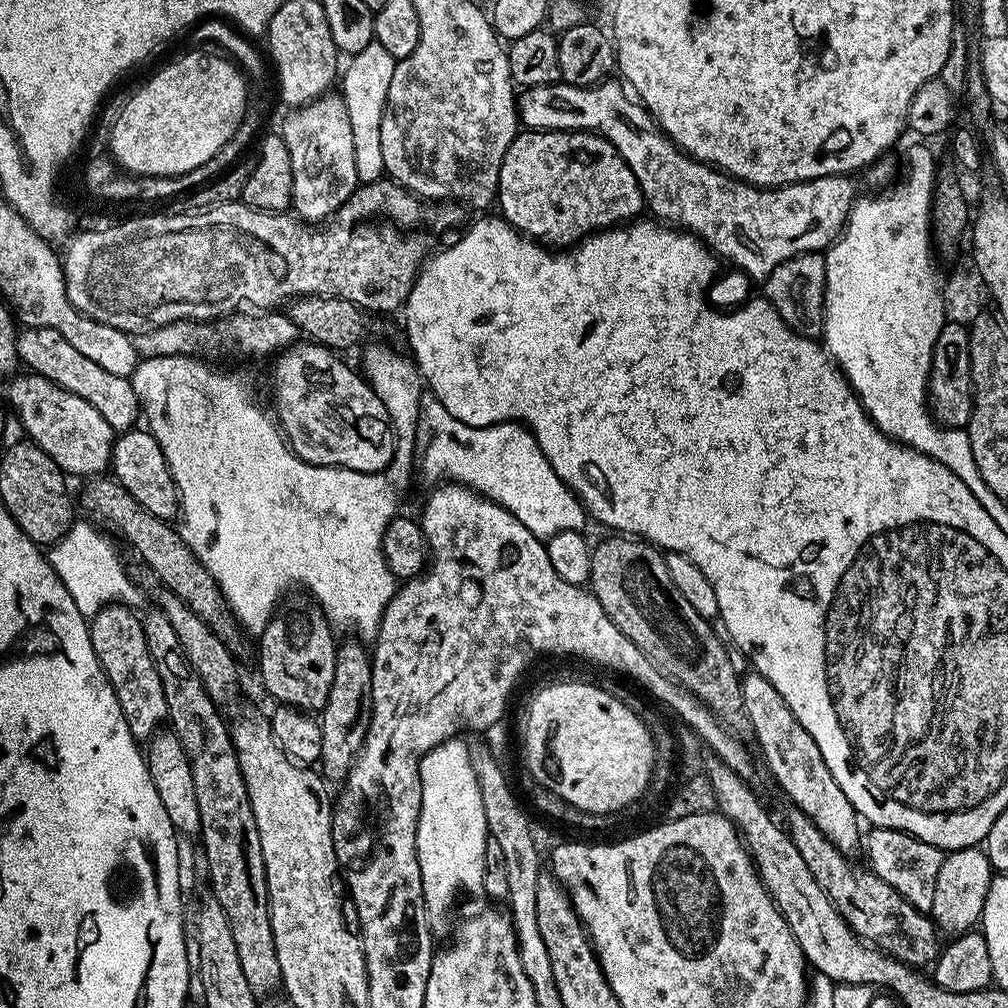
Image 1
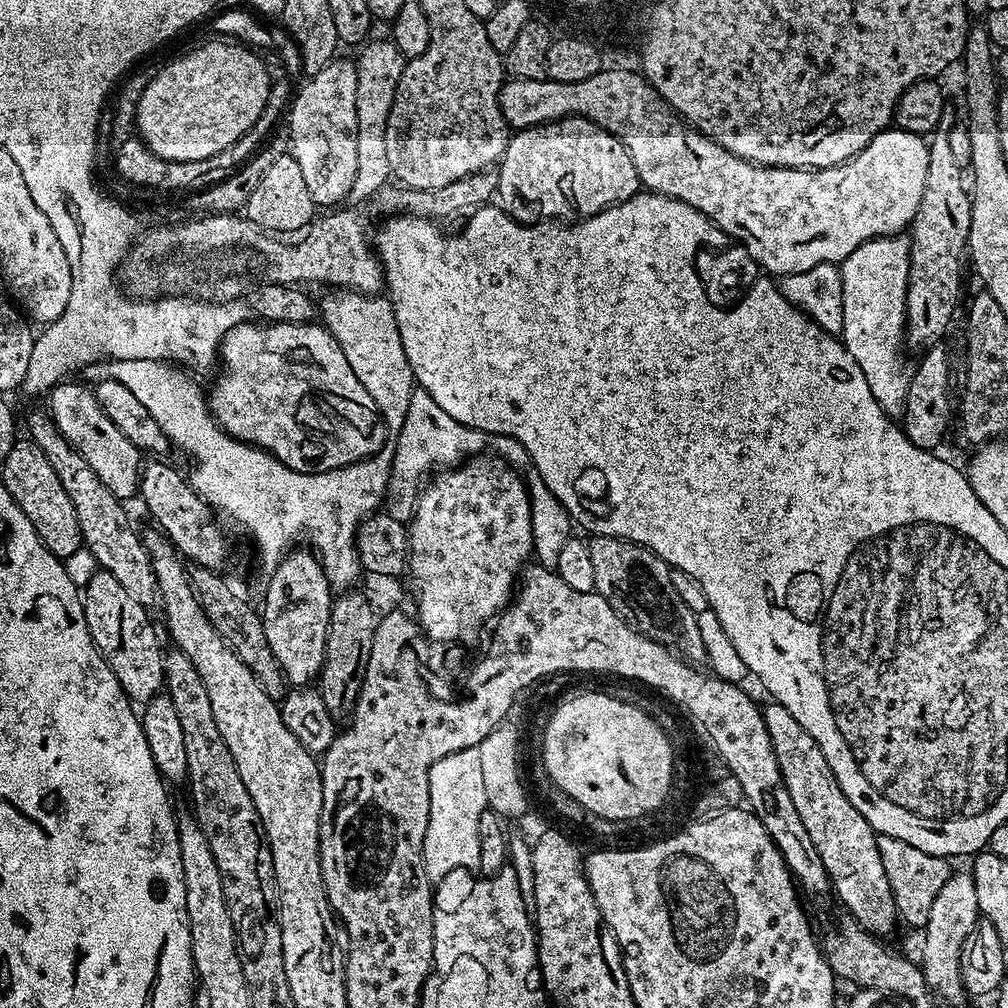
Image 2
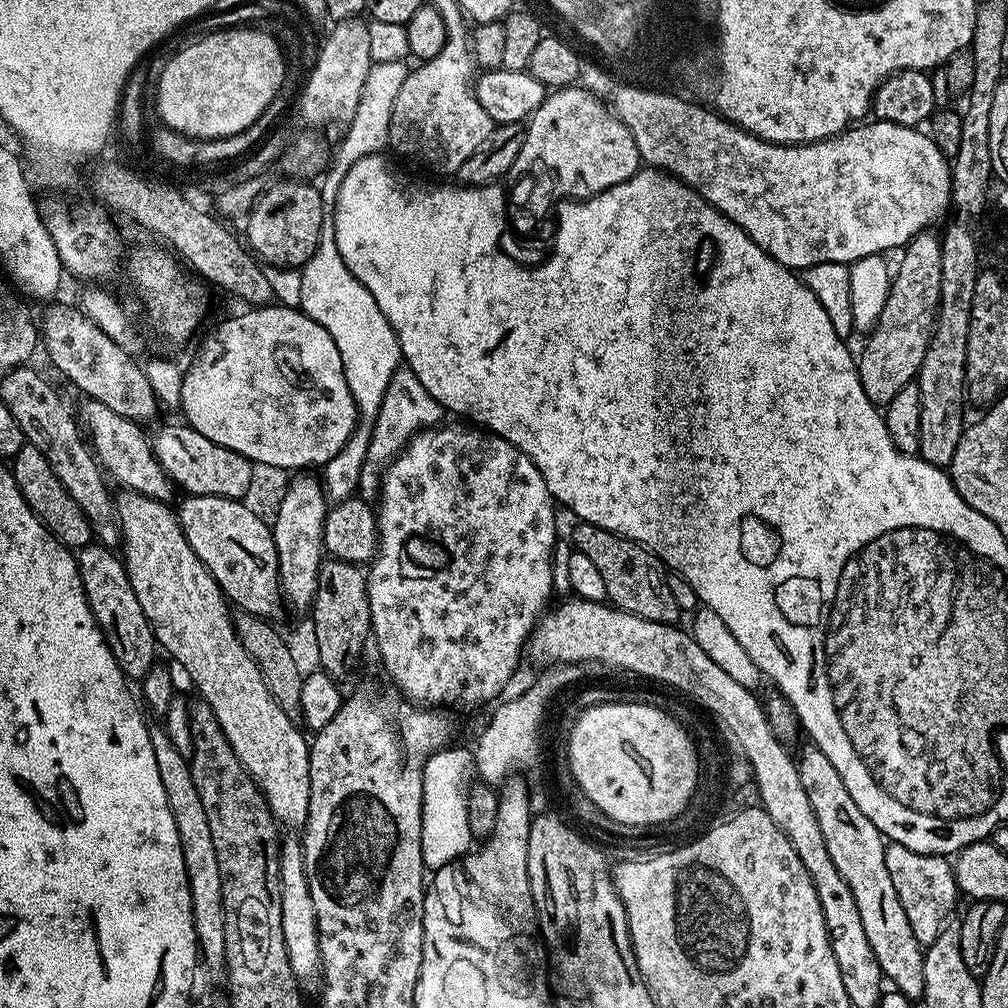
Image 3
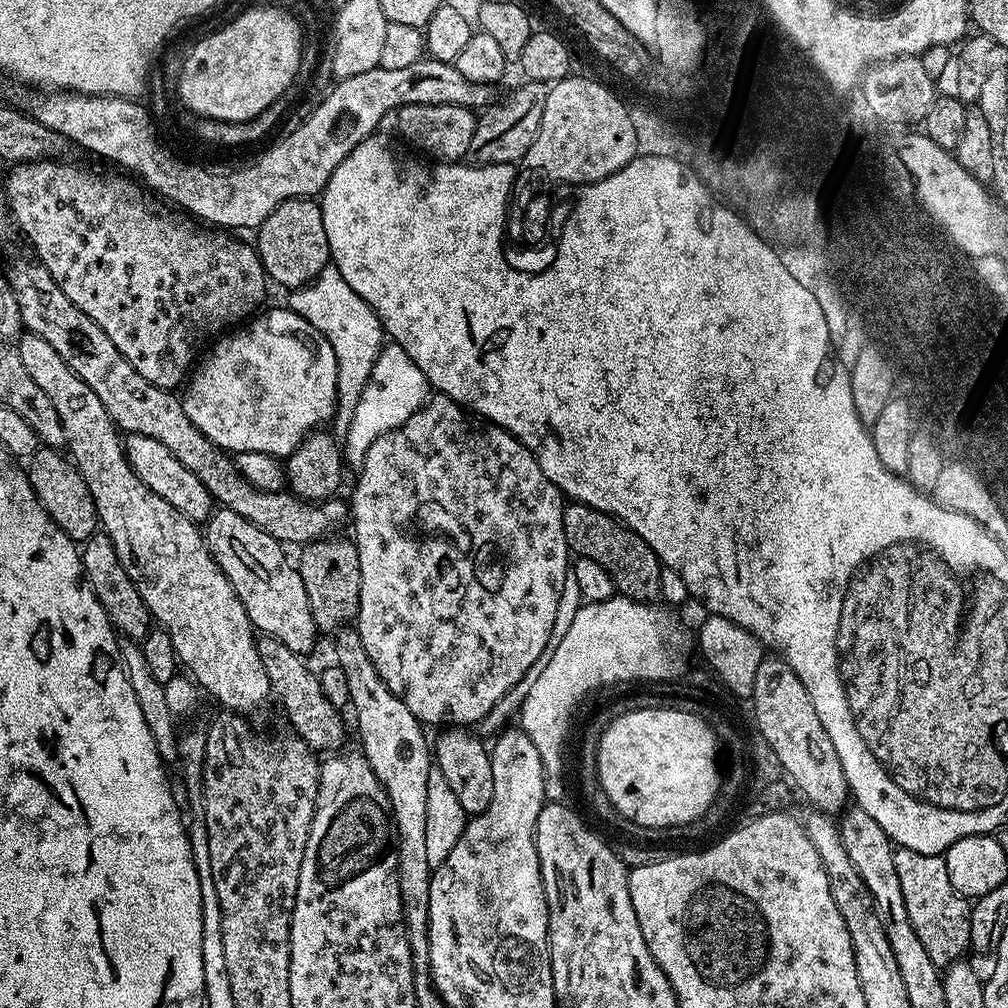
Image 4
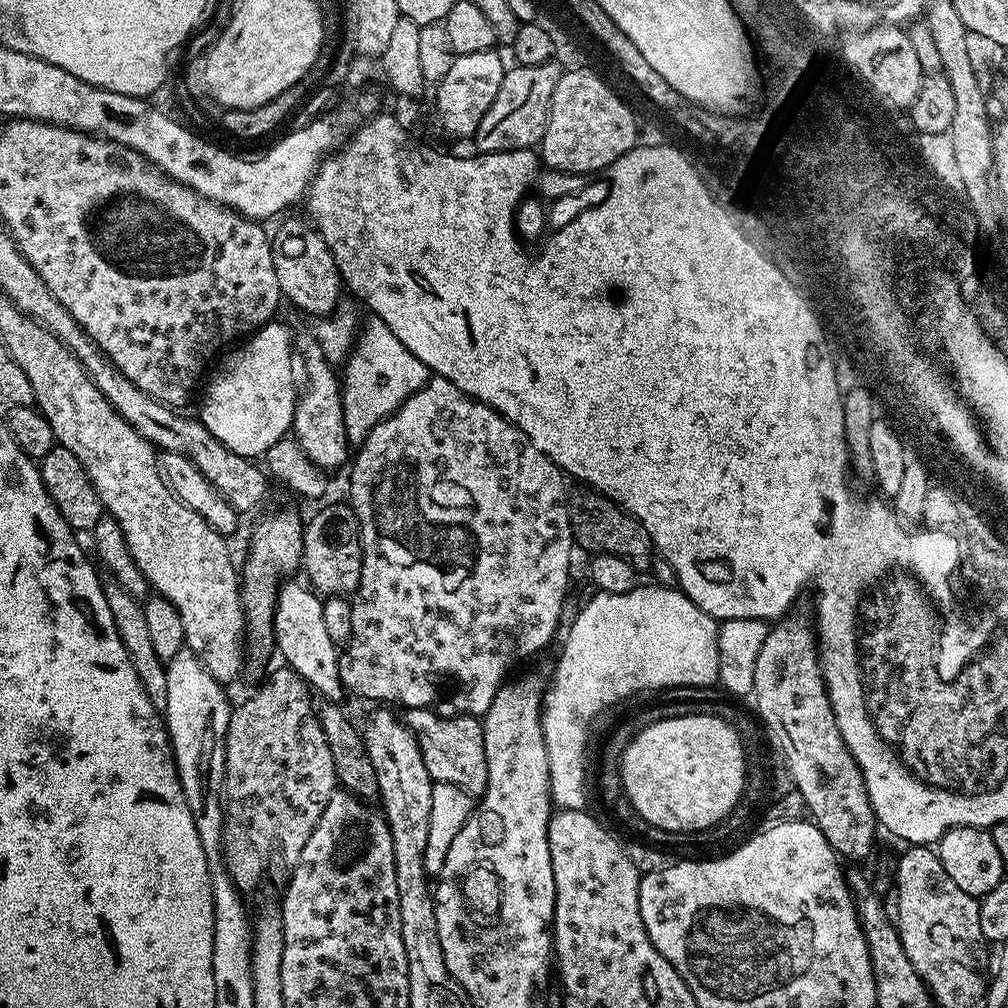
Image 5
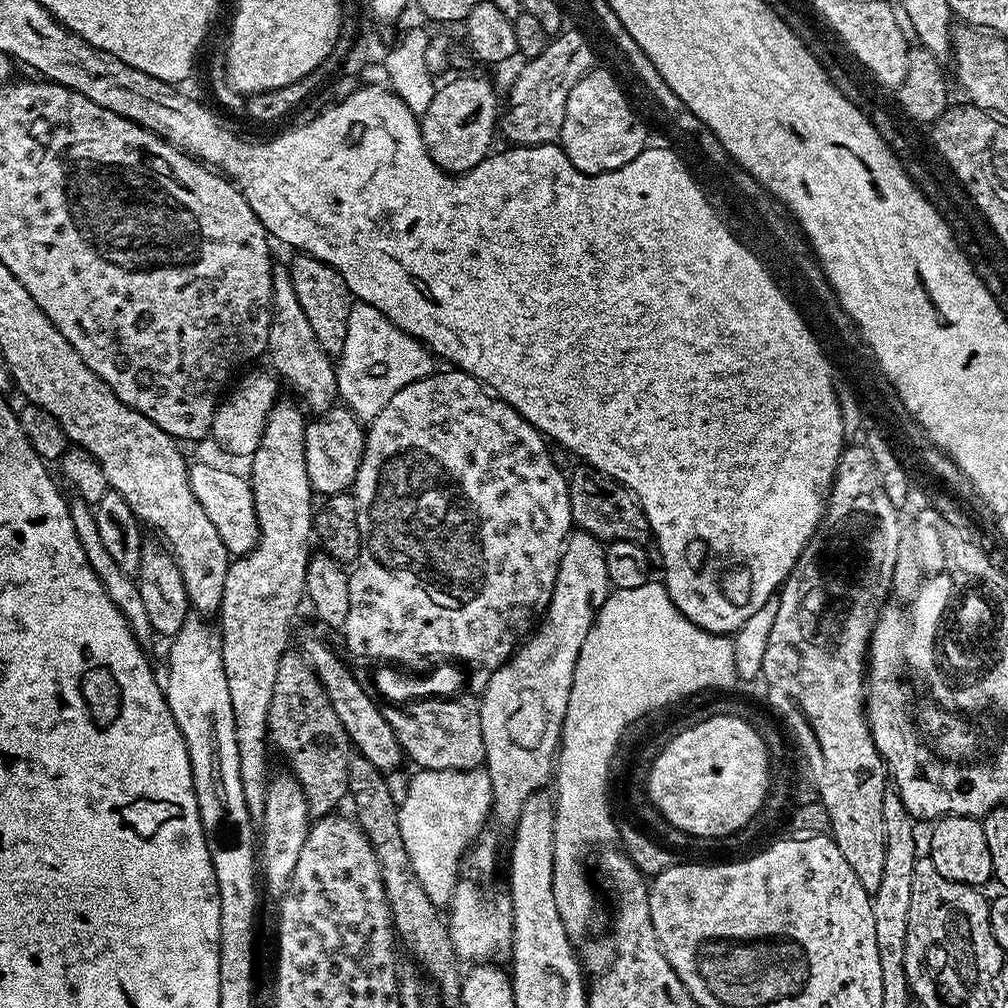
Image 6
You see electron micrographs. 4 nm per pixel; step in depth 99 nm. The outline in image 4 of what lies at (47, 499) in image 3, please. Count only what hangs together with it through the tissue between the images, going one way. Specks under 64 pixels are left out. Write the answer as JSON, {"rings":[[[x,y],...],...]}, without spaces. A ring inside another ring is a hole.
{"rings":[[[41,446],[26,460],[28,481],[46,514],[70,539],[83,542],[98,530],[96,503],[82,474],[63,451]]]}

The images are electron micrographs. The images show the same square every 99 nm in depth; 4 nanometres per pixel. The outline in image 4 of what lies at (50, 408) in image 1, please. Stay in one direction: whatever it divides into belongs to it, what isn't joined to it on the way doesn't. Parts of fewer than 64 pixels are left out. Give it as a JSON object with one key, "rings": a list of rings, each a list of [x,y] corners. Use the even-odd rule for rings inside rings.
{"rings":[[[129,432],[123,437],[122,443],[134,474],[138,474],[138,478],[142,478],[142,482],[150,486],[154,494],[158,494],[158,498],[166,498],[166,502],[170,502],[170,506],[174,506],[178,514],[190,518],[198,526],[207,524],[208,517],[214,511],[214,501],[206,486],[202,486],[202,478],[198,478],[194,470],[186,470],[186,466],[182,466],[182,462],[178,462],[178,458],[174,458],[174,454],[166,450],[166,446],[162,446],[162,442],[146,438],[146,434]]]}

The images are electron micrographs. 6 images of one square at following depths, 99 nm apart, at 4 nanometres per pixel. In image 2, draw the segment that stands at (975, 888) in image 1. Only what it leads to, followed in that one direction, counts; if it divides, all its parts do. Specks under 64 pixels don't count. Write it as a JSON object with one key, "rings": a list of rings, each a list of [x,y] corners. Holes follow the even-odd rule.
{"rings":[[[953,871],[942,886],[942,890],[938,890],[938,898],[934,898],[930,918],[922,929],[924,945],[920,948],[921,957],[919,956],[929,989],[939,999],[941,996],[948,1004],[960,1004],[964,998],[966,999],[964,982],[960,973],[963,942],[981,916],[971,871]]]}

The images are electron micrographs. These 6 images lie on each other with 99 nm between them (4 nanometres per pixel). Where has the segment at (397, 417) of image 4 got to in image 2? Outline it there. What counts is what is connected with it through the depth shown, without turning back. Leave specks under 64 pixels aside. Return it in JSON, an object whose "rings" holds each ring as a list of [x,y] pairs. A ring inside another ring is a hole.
{"rings":[[[416,386],[410,394],[410,406],[406,406],[402,430],[395,433],[394,440],[396,445],[393,446],[392,452],[390,451],[388,486],[382,508],[390,514],[390,518],[407,521],[414,510],[418,489],[425,477],[433,470],[459,465],[483,453],[487,449],[484,447],[487,446],[488,440],[490,441],[490,436],[487,432],[468,428],[462,422],[450,418],[450,414],[446,414],[446,410],[442,410],[442,406],[438,406],[438,402],[434,402],[434,398],[430,398],[430,394],[426,394],[424,388]]]}

